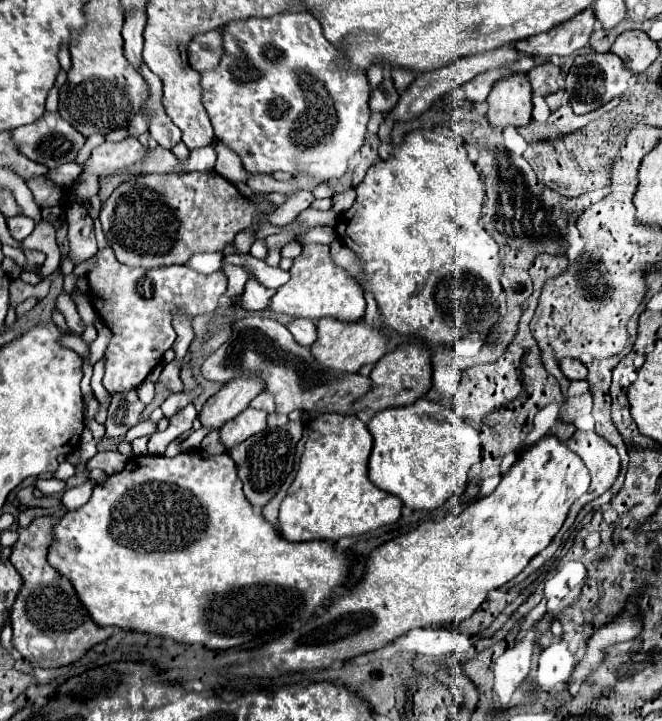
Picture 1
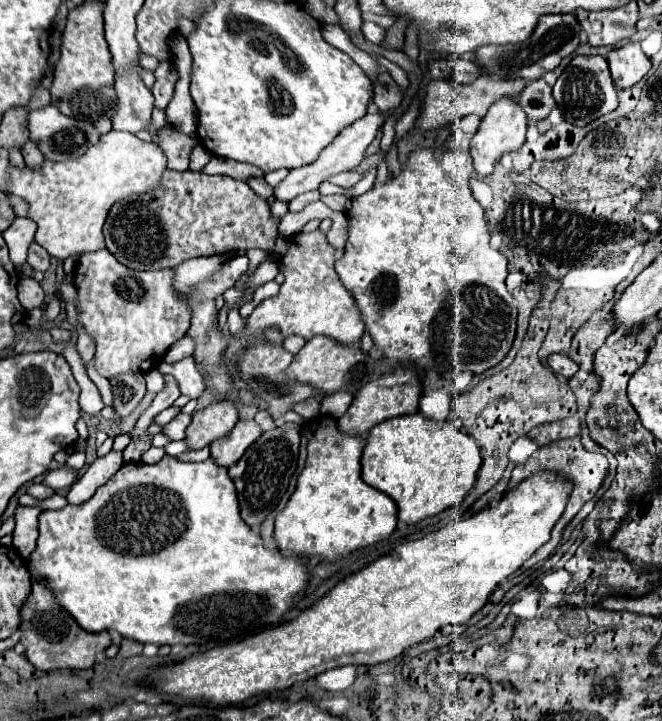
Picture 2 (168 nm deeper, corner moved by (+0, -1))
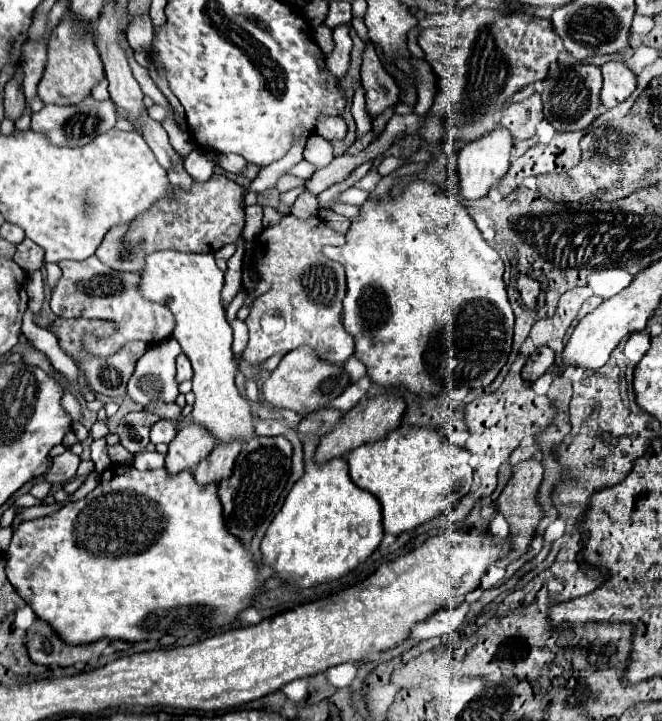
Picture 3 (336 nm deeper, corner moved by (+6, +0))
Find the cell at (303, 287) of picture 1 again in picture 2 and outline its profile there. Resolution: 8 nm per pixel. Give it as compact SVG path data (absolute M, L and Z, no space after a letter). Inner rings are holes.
M299 232L289 238L289 252L279 258L279 270L285 274L285 282L281 284L281 292L273 298L265 298L253 314L247 318L249 334L263 334L265 328L277 326L283 336L299 334L305 340L311 340L317 334L329 336L341 344L353 346L365 332L361 310L349 290L341 284L335 262L343 256L343 250L331 248L325 234L315 232Z

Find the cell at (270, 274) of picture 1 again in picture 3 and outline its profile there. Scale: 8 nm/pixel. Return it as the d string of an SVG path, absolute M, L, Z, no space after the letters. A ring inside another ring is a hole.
M95 255L85 261L61 261L63 275L51 297L51 309L57 317L109 319L117 323L117 333L109 339L85 337L85 349L97 357L109 357L127 341L145 341L149 345L167 339L173 333L173 315L167 307L141 299L139 273L117 273L105 267Z

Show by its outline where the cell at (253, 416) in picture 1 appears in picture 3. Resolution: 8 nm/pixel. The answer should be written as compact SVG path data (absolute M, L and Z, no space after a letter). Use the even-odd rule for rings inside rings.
M229 443L229 447L215 447L209 457L205 457L199 467L193 469L193 477L199 485L219 483L233 473L235 457L239 455L243 443Z

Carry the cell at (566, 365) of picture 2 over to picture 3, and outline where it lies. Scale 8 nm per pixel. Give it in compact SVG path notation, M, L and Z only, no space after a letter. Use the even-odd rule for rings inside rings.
M539 347L539 349L535 349L535 353L527 359L521 375L523 375L525 381L533 383L533 381L537 381L553 363L555 363L555 351L549 349L549 347Z

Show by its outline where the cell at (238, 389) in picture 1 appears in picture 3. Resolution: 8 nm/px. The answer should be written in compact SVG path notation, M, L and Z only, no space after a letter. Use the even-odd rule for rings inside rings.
M195 423L179 429L175 439L169 443L169 451L165 455L165 469L169 475L177 475L179 471L187 471L197 467L201 459L205 459L215 447L215 439L203 427Z

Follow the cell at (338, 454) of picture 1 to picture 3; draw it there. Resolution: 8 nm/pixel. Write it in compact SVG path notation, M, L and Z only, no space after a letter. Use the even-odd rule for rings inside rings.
M305 439L305 475L293 485L289 491L281 511L271 521L263 541L261 541L261 555L263 563L273 569L273 577L289 583L293 589L307 589L321 583L331 583L347 573L351 573L357 565L361 565L381 543L383 527L381 527L381 505L369 493L359 489L347 473L345 459L337 457L325 465L317 465L313 461L317 439Z

